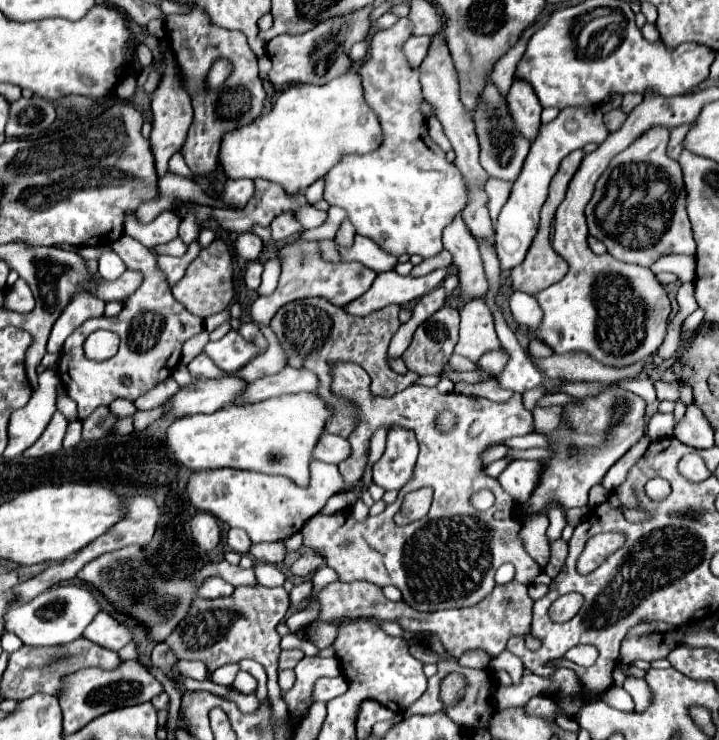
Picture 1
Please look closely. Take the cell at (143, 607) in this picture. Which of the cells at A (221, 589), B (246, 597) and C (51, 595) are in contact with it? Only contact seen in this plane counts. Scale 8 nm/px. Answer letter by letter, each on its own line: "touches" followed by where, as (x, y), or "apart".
A: touches (217, 576)
B: touches (181, 619)
C: touches (88, 584)

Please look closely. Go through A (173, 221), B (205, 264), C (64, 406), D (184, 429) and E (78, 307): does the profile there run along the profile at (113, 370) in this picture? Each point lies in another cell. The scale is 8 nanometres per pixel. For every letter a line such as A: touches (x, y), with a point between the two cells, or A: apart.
A: touches (138, 241)
B: touches (185, 306)
C: touches (74, 403)
D: apart
E: touches (77, 328)

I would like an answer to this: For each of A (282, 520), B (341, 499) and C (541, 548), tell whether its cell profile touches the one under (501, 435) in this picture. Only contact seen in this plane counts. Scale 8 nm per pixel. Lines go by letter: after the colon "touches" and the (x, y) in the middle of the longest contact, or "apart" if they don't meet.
A: touches (342, 478)
B: touches (334, 512)
C: touches (526, 550)

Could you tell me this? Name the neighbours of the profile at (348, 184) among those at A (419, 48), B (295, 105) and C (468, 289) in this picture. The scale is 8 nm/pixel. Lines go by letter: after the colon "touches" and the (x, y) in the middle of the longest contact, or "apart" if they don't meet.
A: touches (405, 55)
B: touches (378, 121)
C: touches (444, 228)

